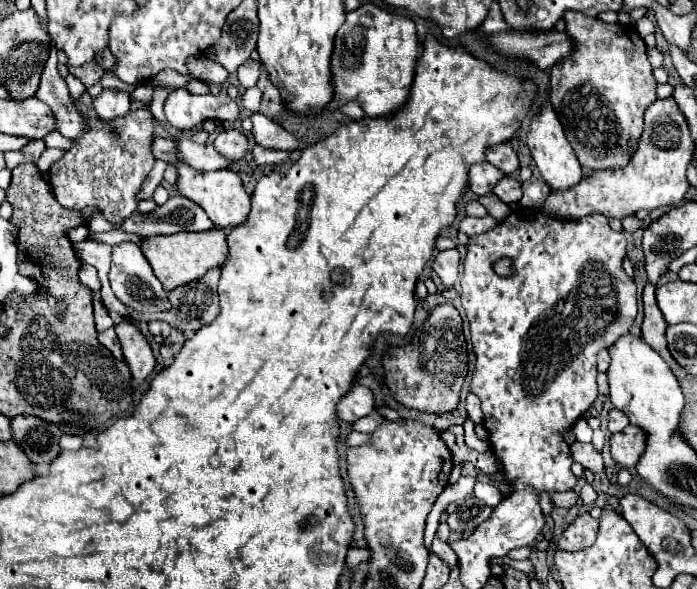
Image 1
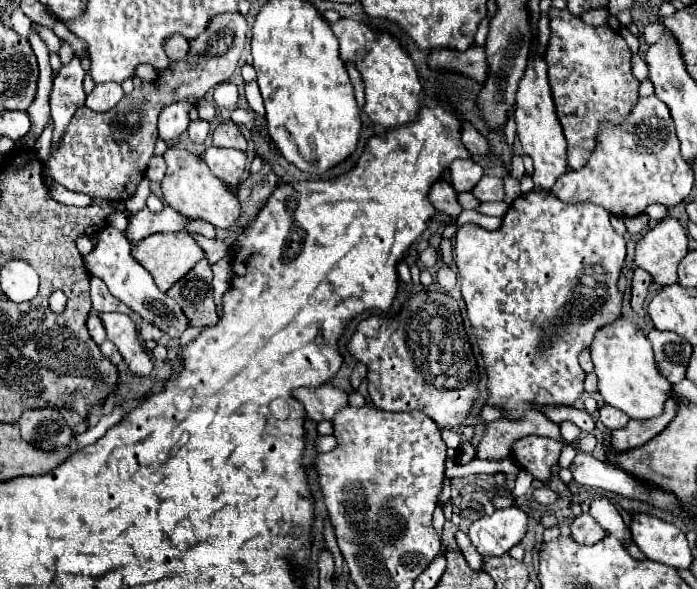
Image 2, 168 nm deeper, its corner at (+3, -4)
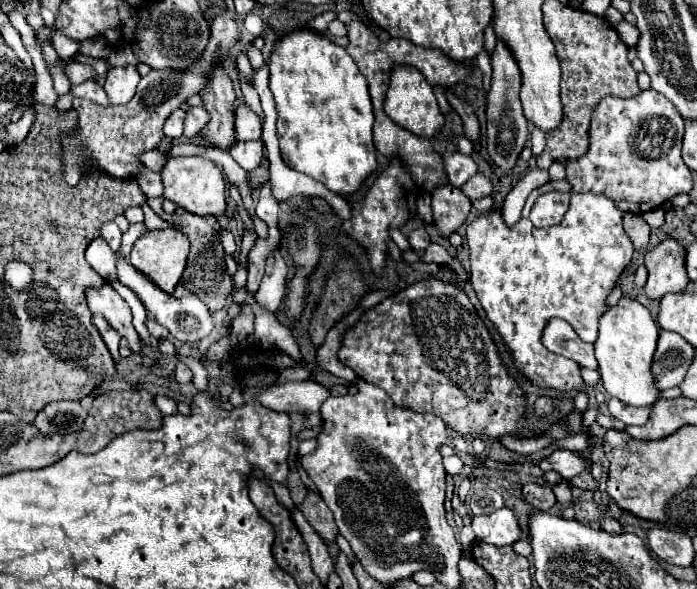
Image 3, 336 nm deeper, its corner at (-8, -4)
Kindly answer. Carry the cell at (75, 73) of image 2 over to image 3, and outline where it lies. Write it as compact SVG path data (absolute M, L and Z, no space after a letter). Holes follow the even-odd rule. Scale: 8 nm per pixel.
M86 79L80 85L72 85L70 93L74 97L86 97L86 99L98 103L98 105L108 105L108 99L106 99L104 89L96 81L92 81L92 79Z

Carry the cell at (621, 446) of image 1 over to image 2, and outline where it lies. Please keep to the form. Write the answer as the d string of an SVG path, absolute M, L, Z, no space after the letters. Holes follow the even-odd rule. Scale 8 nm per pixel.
M669 397L665 403L665 413L661 413L659 417L653 417L649 421L631 419L623 429L611 431L611 447L615 451L627 451L627 449L645 445L645 441L653 439L657 433L661 433L669 425L669 421L677 415L679 405L681 405L681 401L675 401L673 397Z

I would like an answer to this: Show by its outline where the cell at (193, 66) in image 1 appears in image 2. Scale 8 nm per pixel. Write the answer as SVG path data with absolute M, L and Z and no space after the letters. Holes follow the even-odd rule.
M171 35L171 39L165 43L165 53L169 59L181 59L189 51L189 41L183 35Z

